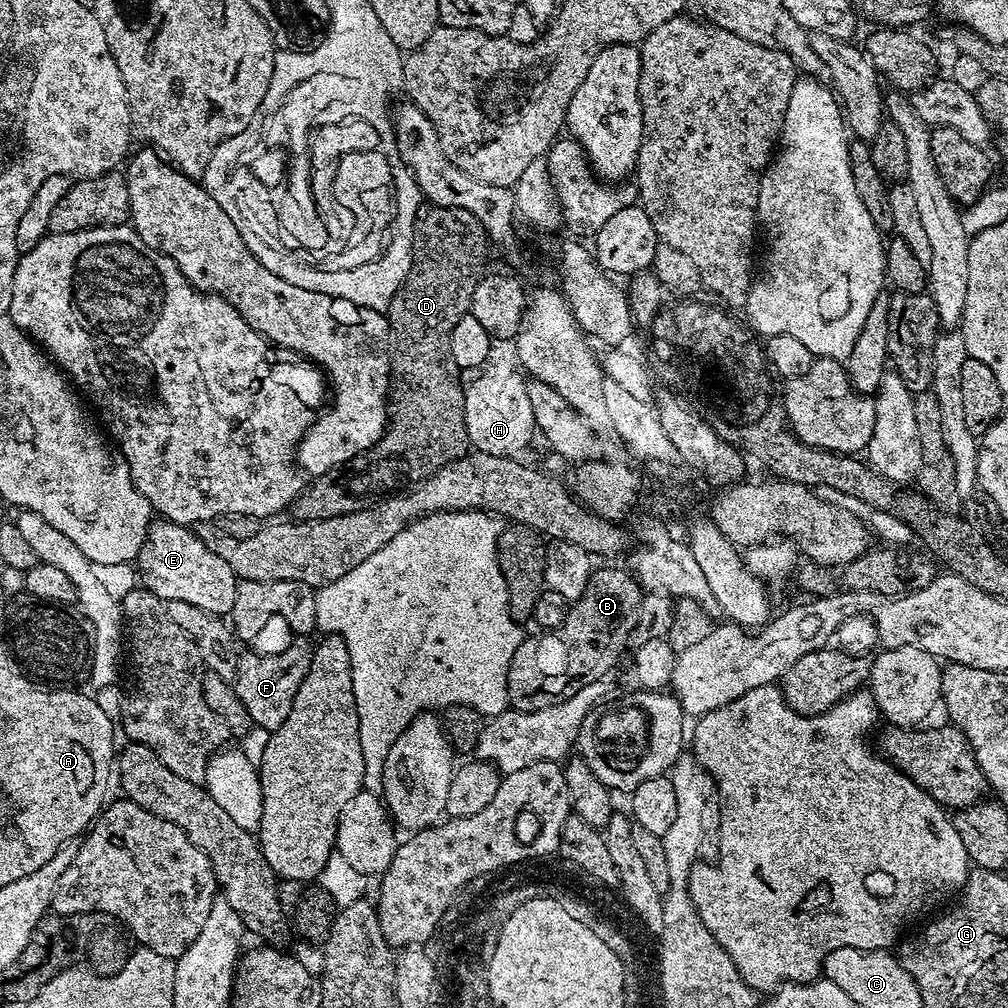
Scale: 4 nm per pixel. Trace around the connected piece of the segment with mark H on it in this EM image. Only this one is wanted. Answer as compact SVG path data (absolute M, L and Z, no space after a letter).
M485 367L472 384L465 387L463 421L469 445L477 452L495 456L519 455L537 433L533 406L530 403L528 384L523 375L502 368Z

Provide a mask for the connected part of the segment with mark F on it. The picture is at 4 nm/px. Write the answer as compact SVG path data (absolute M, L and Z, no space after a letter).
M296 638L289 648L284 648L281 652L272 652L269 656L248 652L237 659L234 687L242 706L246 706L257 729L271 730L286 722L286 714L290 714L294 694L298 694L298 686L302 686L302 678L306 678L312 661L313 645L304 640L307 639Z

